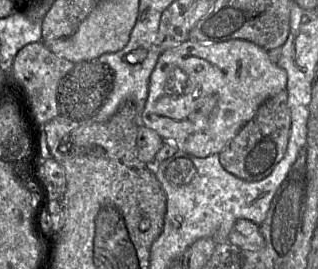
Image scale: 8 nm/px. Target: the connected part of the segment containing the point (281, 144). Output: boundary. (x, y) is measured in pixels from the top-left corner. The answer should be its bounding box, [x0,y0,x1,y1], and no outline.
[219,89,291,182]

